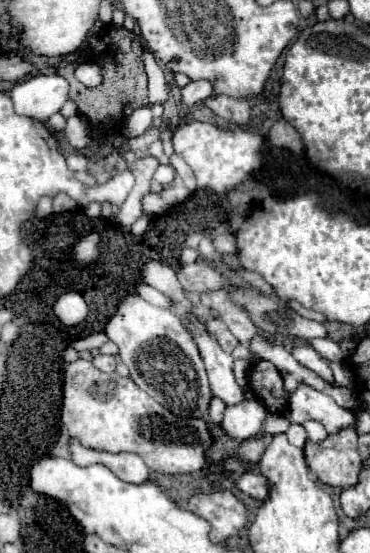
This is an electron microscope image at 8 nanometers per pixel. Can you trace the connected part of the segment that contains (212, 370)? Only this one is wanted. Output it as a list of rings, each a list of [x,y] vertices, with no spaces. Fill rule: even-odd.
[[[188,316],[186,320],[182,320],[182,324],[190,330],[200,356],[204,360],[208,378],[210,378],[210,388],[214,392],[214,396],[222,398],[226,404],[238,404],[244,400],[244,390],[236,384],[234,374],[232,374],[232,354],[224,352],[216,338],[206,330],[206,326],[196,318],[196,316]]]

